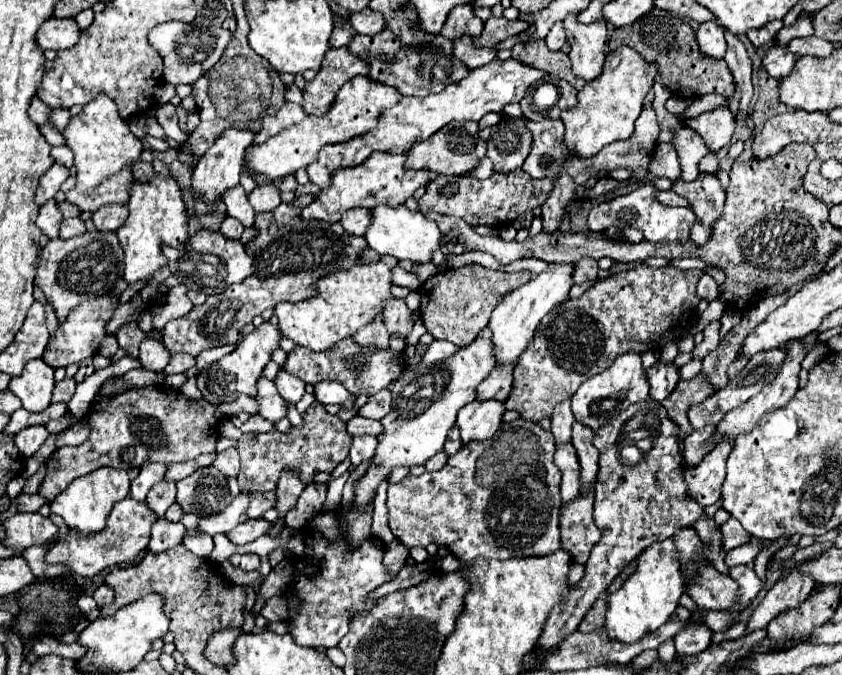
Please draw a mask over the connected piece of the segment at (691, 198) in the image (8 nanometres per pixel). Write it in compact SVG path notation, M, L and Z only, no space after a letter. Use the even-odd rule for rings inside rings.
M699 174L693 182L677 179L671 190L685 196L697 216L697 222L691 226L691 240L697 244L707 242L713 232L713 222L725 204L725 190L719 178L715 174Z

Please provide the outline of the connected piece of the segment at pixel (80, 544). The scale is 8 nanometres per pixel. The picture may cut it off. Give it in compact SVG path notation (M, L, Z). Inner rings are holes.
M125 498L113 506L113 510L107 518L107 526L103 530L89 534L89 536L81 536L79 532L71 530L63 540L59 540L57 544L53 544L47 550L45 562L63 564L79 576L95 576L105 568L135 560L149 544L149 530L151 530L153 522L155 522L155 514L149 510L149 506L145 502Z

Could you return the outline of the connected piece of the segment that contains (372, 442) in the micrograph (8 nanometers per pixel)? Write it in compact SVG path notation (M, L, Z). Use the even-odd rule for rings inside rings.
M355 436L353 444L351 444L351 452L349 452L349 458L351 458L353 466L359 466L363 460L373 458L375 448L377 448L377 438L373 438L373 436Z

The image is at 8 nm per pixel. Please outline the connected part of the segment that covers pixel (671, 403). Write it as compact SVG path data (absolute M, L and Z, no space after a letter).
M699 372L691 380L681 380L675 386L675 390L669 394L669 398L665 398L663 406L667 408L669 418L673 418L673 422L677 422L679 428L681 428L681 440L679 440L679 444L691 432L689 420L685 418L689 406L693 402L703 402L705 398L709 398L709 394L713 394L713 384L707 380L707 376L703 372Z

